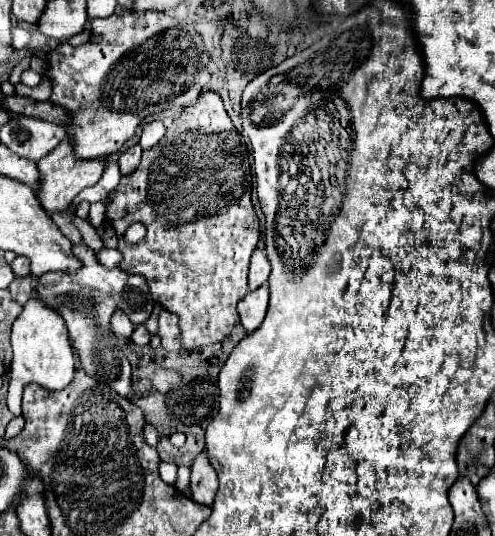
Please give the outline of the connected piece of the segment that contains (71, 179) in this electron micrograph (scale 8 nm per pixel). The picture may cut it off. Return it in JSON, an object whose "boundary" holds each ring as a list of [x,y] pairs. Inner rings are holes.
{"boundary":[[[64,139],[52,153],[42,157],[36,165],[38,165],[38,171],[40,171],[40,177],[38,177],[38,183],[36,183],[38,185],[36,187],[36,197],[38,197],[42,209],[48,215],[66,211],[68,205],[74,201],[74,197],[82,189],[94,185],[100,179],[102,169],[104,169],[104,161],[96,161],[96,159],[92,159],[92,161],[78,161],[78,159],[74,159],[68,139]]]}

